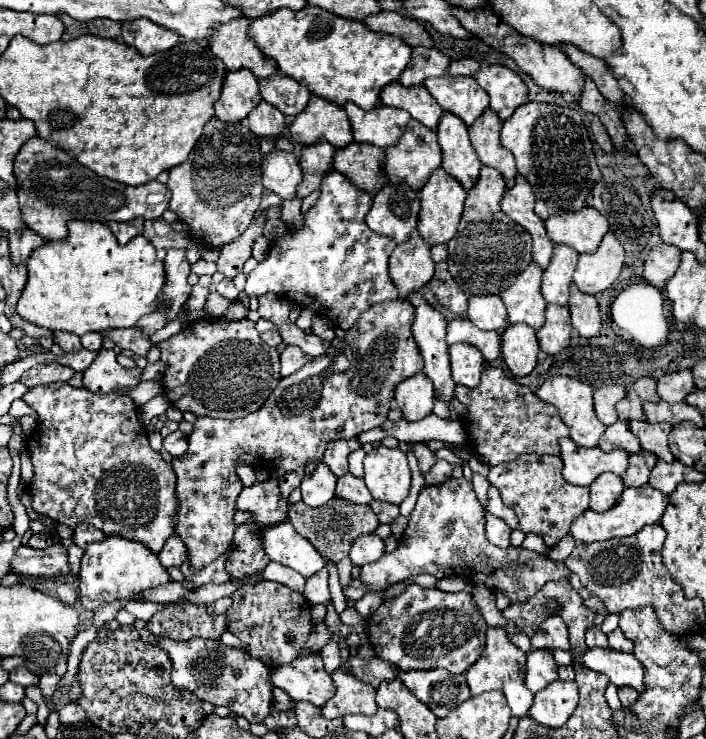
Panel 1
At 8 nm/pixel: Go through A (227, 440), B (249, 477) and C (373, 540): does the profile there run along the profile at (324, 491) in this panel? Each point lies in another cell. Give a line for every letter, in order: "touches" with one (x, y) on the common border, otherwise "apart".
A: touches (312, 460)
B: apart
C: apart

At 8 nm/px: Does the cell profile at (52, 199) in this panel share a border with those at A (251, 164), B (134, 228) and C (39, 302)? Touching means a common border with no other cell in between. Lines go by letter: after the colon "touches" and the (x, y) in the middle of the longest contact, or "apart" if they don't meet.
A: touches (170, 195)
B: touches (126, 221)
C: touches (70, 221)

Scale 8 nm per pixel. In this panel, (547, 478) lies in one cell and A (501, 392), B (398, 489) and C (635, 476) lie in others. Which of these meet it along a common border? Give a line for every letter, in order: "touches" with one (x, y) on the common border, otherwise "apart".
A: touches (524, 454)
B: apart
C: apart

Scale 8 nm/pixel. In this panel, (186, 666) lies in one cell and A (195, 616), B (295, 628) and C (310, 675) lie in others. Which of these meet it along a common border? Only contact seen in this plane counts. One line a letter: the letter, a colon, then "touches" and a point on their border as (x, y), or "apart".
A: touches (185, 640)
B: touches (255, 657)
C: touches (269, 678)

